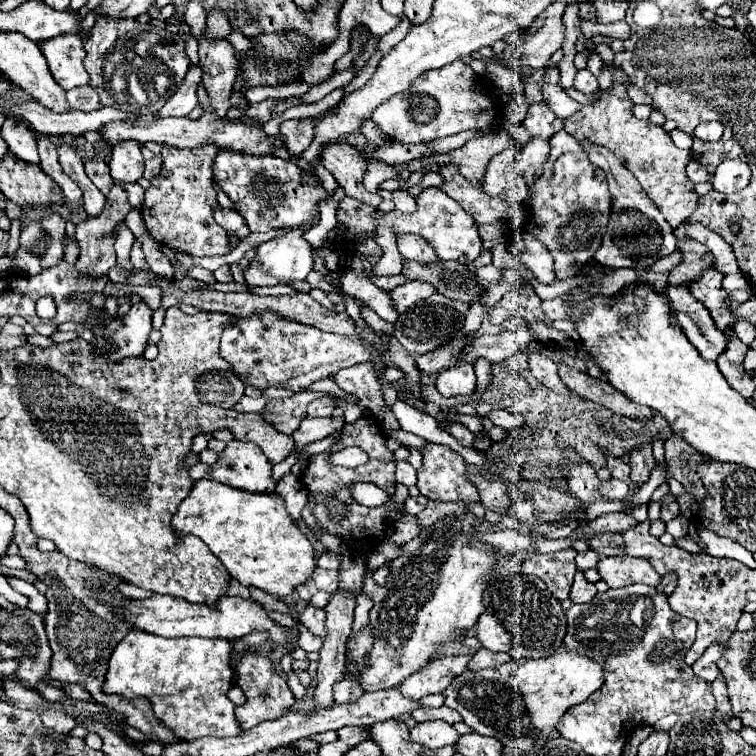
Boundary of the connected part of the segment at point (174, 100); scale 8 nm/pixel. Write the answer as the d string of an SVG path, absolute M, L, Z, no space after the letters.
M200 65L192 67L184 79L184 83L178 87L178 91L166 101L166 105L158 111L156 119L160 117L186 117L196 105L196 87L202 81L202 69Z

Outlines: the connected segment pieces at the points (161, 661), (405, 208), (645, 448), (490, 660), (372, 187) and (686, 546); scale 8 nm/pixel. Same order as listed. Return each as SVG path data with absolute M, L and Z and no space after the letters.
M132 631L112 651L102 691L106 695L120 695L124 699L136 699L140 695L150 699L156 719L180 739L194 741L206 736L234 737L242 729L234 717L234 703L226 697L228 689L234 685L230 651L232 647L228 641L202 641L200 637L162 639L144 631Z
M394 191L392 193L392 199L396 203L396 209L402 211L402 213L414 213L416 211L416 201L414 197L410 197L410 193L400 193L400 191Z
M642 445L638 451L632 453L630 457L630 479L634 483L634 487L642 487L644 483L648 483L650 473L654 469L654 457L652 457L652 447L650 445Z
M480 649L468 663L470 671L480 671L480 669L488 669L488 667L498 667L502 663L508 663L510 655L508 653L490 653L488 649Z
M370 160L368 164L363 184L367 191L371 193L376 193L378 186L386 180L400 179L400 173L396 173L396 171L386 163Z
M689 535L676 539L675 545L692 554L703 552L702 548L696 542L694 542Z

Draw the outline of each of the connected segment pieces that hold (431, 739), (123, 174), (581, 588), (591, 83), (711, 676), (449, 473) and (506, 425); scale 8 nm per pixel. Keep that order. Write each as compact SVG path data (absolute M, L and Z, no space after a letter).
M430 721L430 723L418 723L414 729L410 729L410 739L434 751L446 745L456 745L460 733L446 721Z
M126 141L126 143L112 147L108 165L116 181L136 183L144 173L144 157L140 153L140 145L134 141Z
M576 573L572 589L570 589L570 599L574 603L588 603L588 601L592 601L594 595L596 595L596 587L592 583L588 583L582 573Z
M584 69L584 71L578 71L578 75L574 79L574 87L580 93L594 93L598 89L598 81L596 81L596 77L588 69Z
M716 643L708 651L704 651L704 655L692 665L694 673L698 677L702 677L704 681L710 681L712 683L720 675L720 669L716 667L716 659L722 655L722 649L724 649L724 645L722 643Z
M428 443L422 447L422 469L418 489L430 501L480 501L478 489L470 483L462 457L448 446Z
M490 411L488 419L494 425L502 427L504 431L510 431L510 429L514 429L514 427L518 427L522 423L522 417L516 415L516 413L510 413L510 411Z

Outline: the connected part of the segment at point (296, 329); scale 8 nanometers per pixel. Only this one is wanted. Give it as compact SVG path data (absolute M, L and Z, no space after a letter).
M254 313L252 317L234 317L220 337L220 357L230 363L232 373L254 389L284 387L304 391L314 381L334 377L340 369L368 361L370 349L362 341L324 333L316 327L284 319L276 313Z

